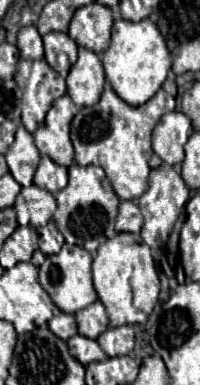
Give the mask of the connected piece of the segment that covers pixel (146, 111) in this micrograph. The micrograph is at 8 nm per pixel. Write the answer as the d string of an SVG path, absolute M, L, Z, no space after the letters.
M107 84L101 100L95 106L81 108L71 122L71 142L75 148L75 162L81 166L95 164L101 166L121 200L137 200L147 190L149 176L149 156L151 150L151 130L163 114L175 110L175 98L163 90L155 94L143 106L129 106L121 100L113 88Z

